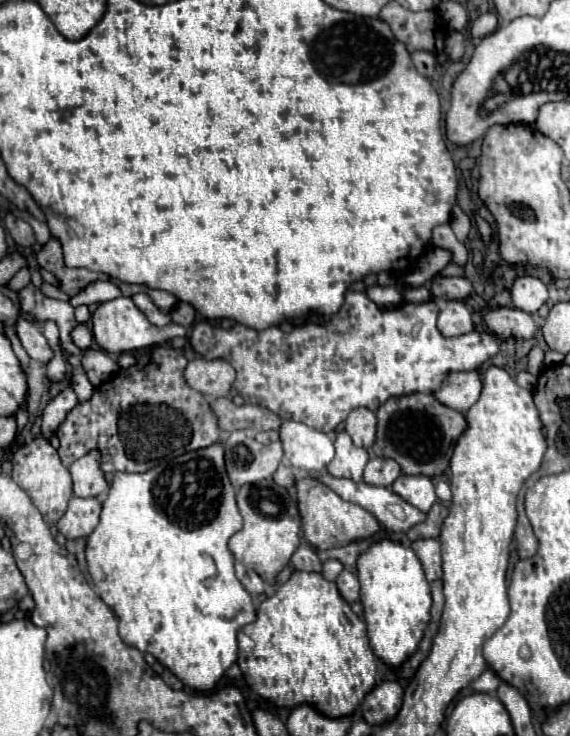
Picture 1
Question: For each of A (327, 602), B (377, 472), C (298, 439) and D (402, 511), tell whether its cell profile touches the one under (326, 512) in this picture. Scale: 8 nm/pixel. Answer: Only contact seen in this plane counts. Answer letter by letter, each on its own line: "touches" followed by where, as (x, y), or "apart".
A: apart
B: apart
C: touches (308, 473)
D: touches (349, 501)

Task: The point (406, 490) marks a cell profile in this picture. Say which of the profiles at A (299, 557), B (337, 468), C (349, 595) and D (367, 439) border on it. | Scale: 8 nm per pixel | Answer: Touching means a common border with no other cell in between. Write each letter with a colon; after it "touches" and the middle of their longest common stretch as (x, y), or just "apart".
A: apart
B: apart
C: apart
D: apart

